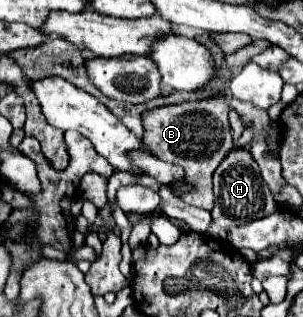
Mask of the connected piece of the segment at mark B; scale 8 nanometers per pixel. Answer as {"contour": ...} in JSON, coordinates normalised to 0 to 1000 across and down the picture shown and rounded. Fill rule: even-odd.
{"contour":[[[743,306],[525,338],[525,344],[472,356],[472,451],[531,508],[597,521],[611,533],[611,577],[630,577],[650,590],[644,603],[597,615],[597,628],[617,647],[644,647],[663,659],[703,659],[696,558],[769,457],[749,356],[756,344],[749,344]]]}

